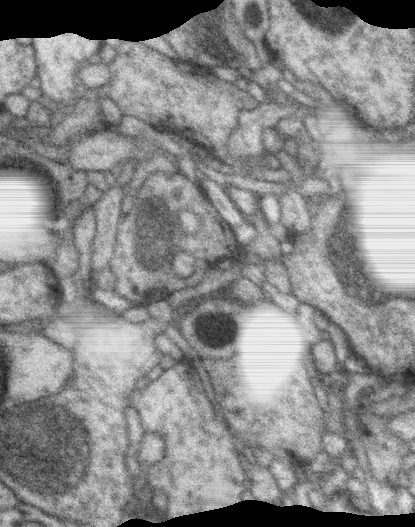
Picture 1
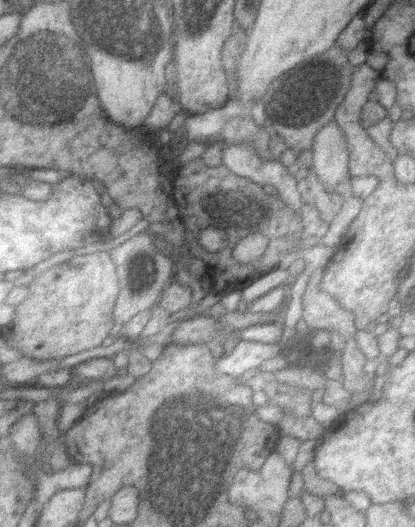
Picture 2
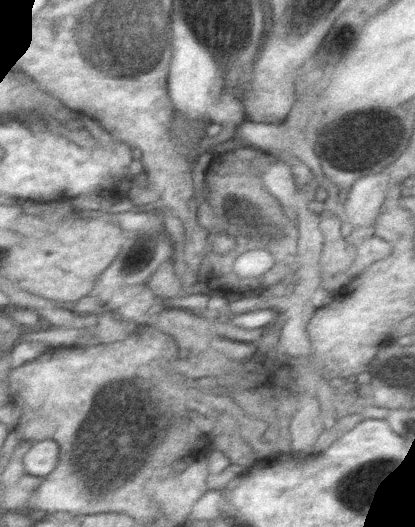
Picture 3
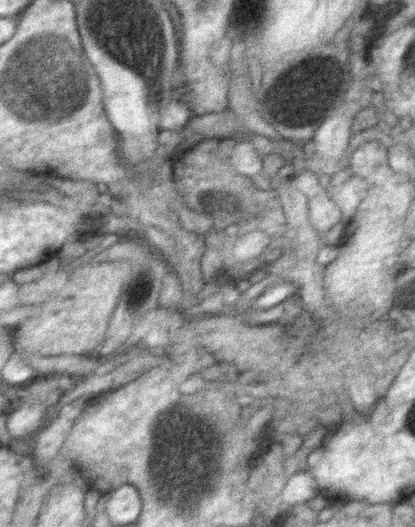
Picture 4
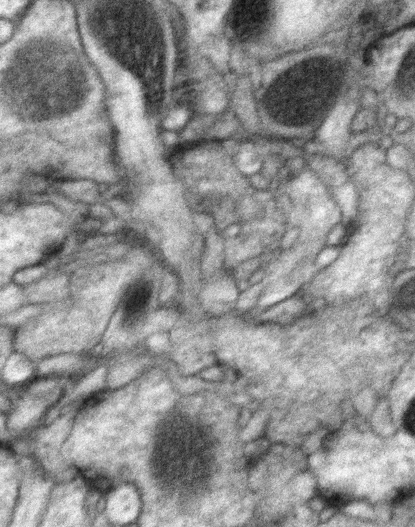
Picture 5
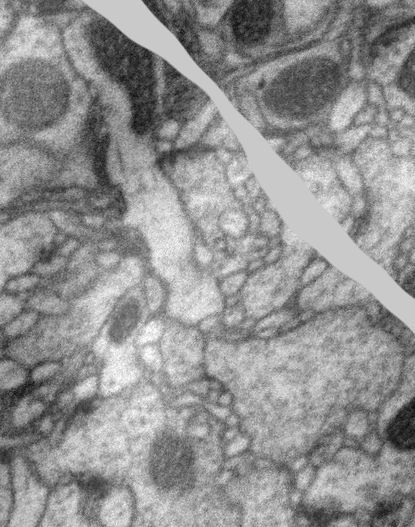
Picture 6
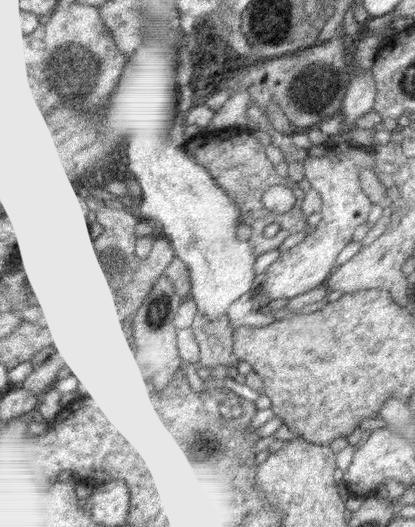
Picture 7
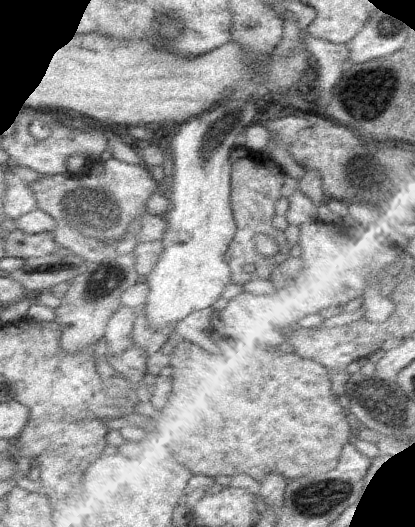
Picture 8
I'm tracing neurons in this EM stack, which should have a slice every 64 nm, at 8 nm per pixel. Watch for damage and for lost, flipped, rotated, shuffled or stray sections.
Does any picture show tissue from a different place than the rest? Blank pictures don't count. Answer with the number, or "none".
none

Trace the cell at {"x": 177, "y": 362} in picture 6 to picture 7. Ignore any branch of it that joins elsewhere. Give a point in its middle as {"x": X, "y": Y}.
{"x": 217, "y": 340}

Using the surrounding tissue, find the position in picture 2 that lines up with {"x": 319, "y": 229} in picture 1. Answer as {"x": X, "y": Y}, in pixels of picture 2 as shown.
{"x": 229, "y": 378}

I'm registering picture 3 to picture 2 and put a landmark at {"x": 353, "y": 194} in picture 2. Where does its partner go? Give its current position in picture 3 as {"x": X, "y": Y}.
{"x": 368, "y": 252}

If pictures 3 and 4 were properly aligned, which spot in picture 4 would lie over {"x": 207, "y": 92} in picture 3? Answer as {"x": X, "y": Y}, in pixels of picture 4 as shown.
{"x": 144, "y": 104}

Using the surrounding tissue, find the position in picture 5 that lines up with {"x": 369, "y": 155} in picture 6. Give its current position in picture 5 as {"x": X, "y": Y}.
{"x": 361, "y": 163}

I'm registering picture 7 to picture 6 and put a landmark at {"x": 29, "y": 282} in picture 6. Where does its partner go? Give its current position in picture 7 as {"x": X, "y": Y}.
{"x": 0, "y": 285}

